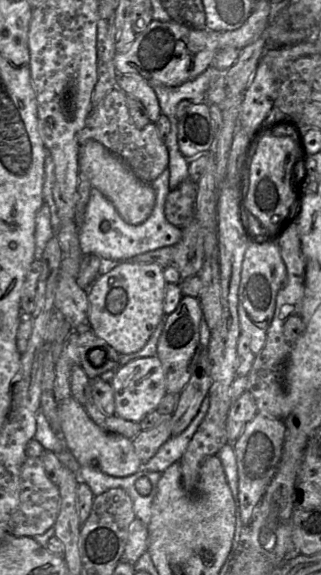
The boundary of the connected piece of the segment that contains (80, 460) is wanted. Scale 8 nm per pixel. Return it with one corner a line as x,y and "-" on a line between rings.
73,397
59,402
58,415
61,426
61,437
67,449
80,466
96,467
114,477
126,477
135,474
146,464
142,463
137,456
132,439
108,433
101,429
88,416
83,406

